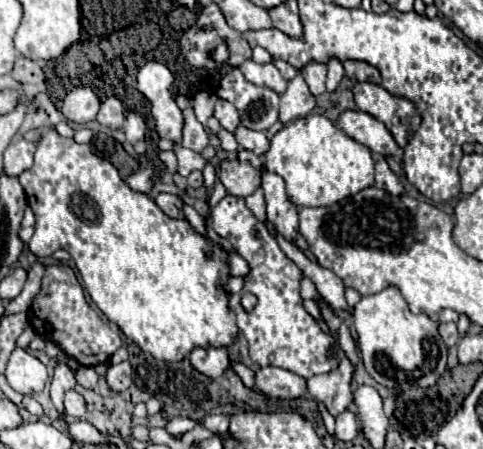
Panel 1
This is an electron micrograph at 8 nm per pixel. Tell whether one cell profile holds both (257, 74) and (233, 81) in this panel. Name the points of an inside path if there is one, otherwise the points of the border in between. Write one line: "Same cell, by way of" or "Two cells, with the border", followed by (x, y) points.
Two cells, with the border (240, 68), (241, 73), (248, 82), (256, 86), (267, 86), (279, 95)

